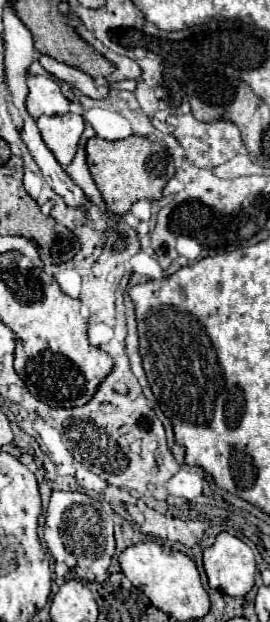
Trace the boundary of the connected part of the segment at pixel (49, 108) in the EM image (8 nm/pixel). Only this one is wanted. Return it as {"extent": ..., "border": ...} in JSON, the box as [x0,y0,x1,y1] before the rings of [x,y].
{"extent":[26,76,68,118],"border":[[[30,76],[26,78],[28,96],[26,96],[26,110],[32,118],[42,114],[56,116],[68,112],[68,98],[60,92],[60,86],[50,76]]]}

